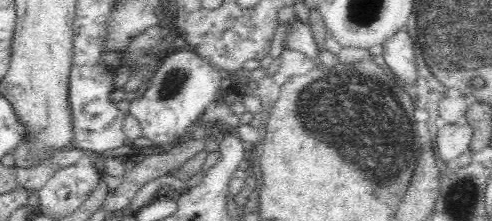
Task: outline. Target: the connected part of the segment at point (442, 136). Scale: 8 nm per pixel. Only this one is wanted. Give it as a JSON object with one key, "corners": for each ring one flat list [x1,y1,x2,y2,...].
{"corners":[[463,121,461,124,440,124,436,135,437,156,447,163,453,163,471,147,473,126]]}

